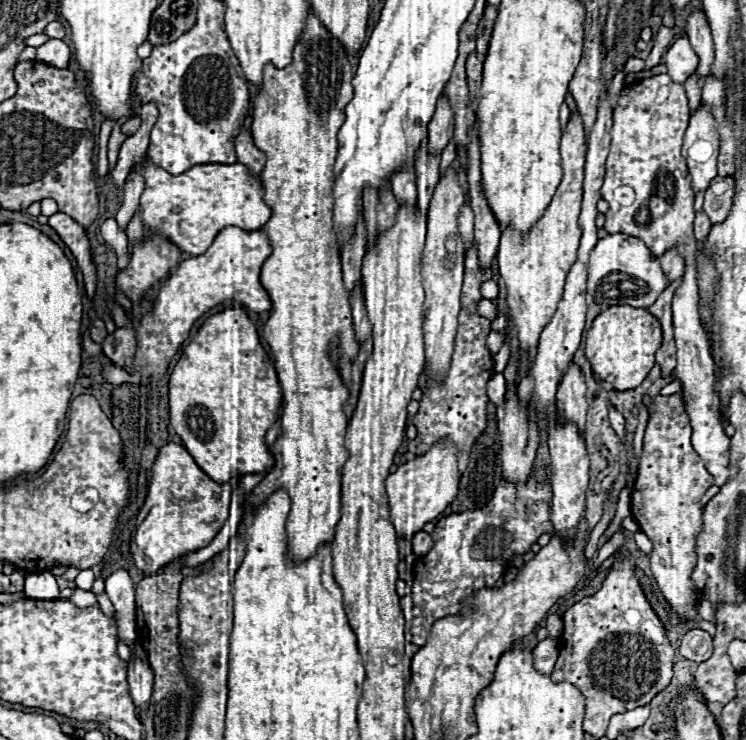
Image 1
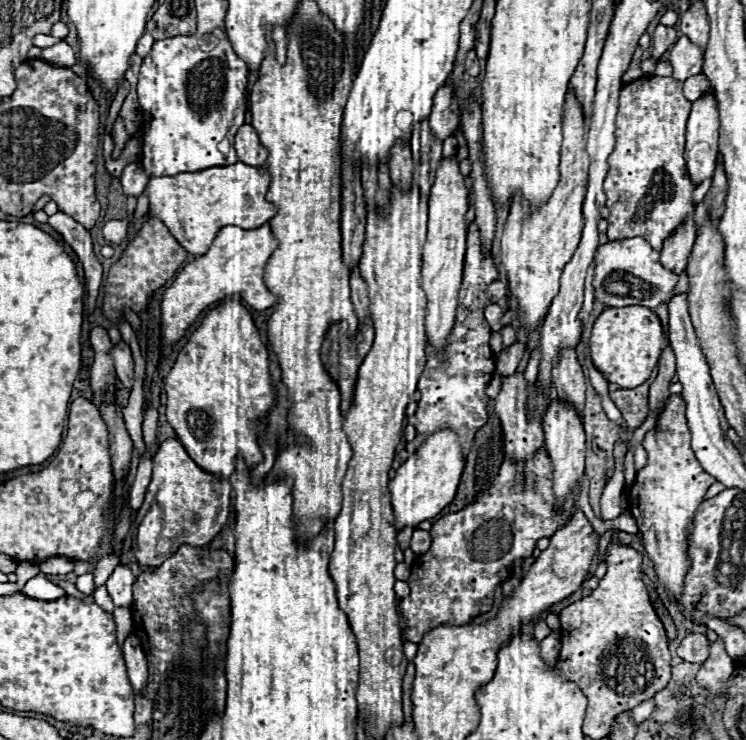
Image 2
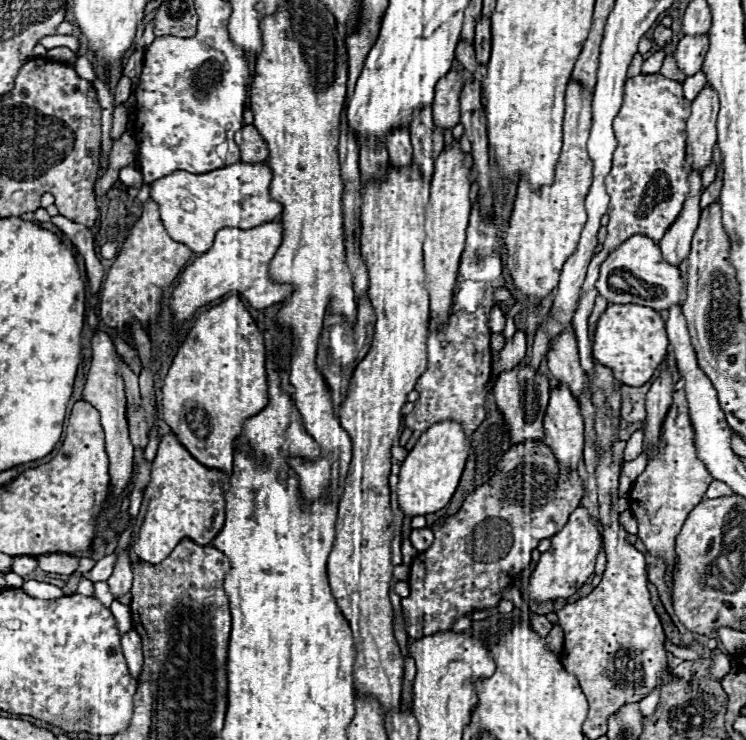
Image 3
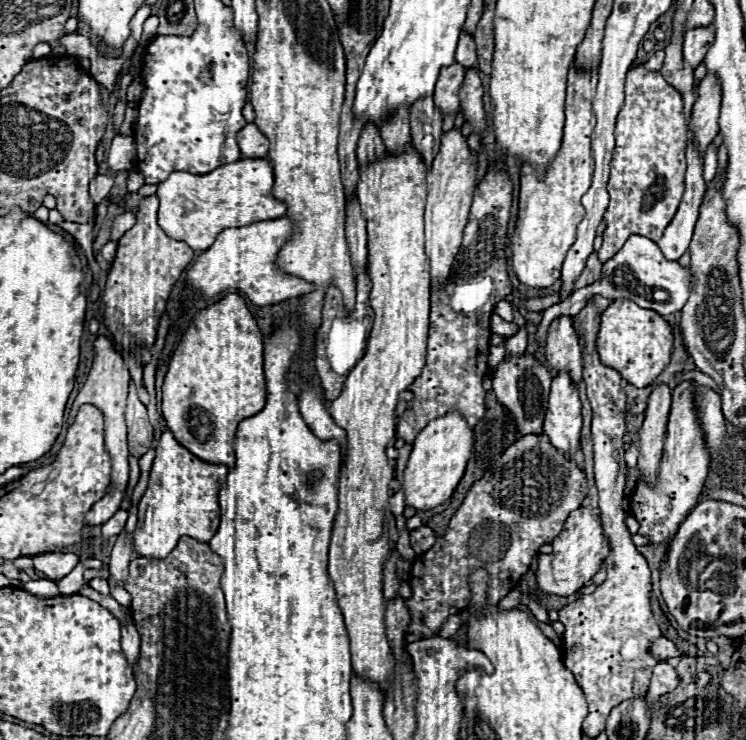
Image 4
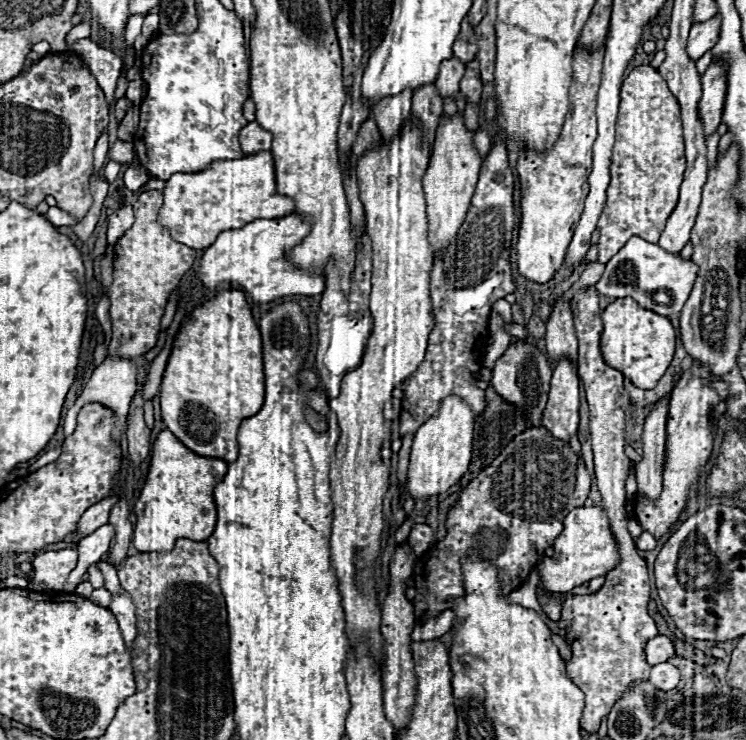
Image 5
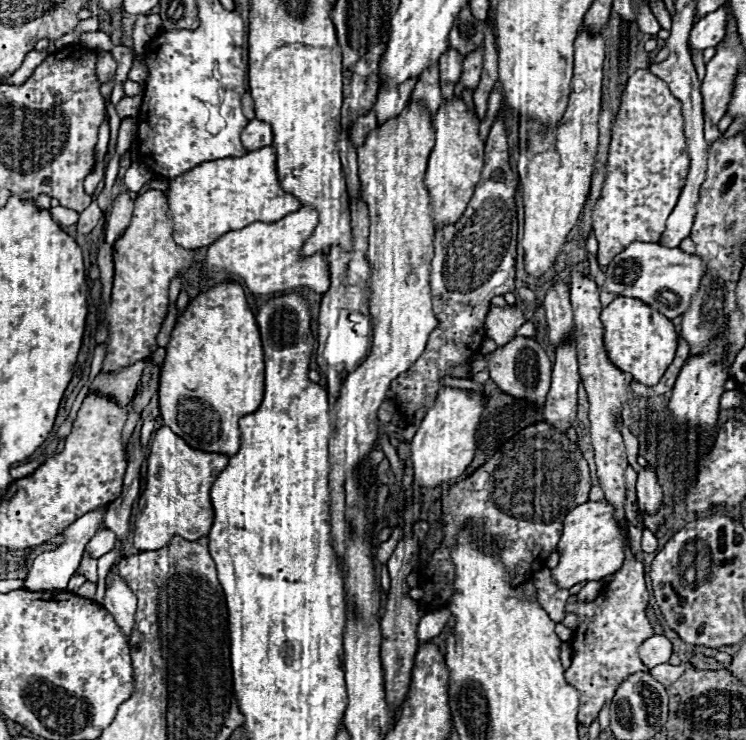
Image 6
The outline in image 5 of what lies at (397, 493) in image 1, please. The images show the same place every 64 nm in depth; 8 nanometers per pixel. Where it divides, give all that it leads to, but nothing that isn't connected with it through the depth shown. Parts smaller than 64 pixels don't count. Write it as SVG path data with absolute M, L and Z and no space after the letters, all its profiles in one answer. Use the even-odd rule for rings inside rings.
M456 396L446 398L442 402L440 412L428 418L414 434L410 466L408 466L408 482L406 482L410 498L428 502L432 496L448 494L448 490L468 470L472 458L472 432L474 432L472 410Z

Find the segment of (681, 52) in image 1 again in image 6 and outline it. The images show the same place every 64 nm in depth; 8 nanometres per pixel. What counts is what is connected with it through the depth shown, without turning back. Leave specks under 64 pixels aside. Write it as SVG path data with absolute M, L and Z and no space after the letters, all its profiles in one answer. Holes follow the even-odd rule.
M718 8L716 12L698 20L690 32L690 48L692 50L706 50L718 46L726 32L726 10Z

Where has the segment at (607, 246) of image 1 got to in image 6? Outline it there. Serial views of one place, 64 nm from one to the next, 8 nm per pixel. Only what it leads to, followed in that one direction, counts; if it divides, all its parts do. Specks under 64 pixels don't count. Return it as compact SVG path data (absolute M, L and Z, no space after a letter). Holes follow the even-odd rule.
M632 242L630 246L626 246L620 254L616 254L616 258L608 264L606 270L606 280L600 286L602 290L614 292L616 296L632 296L638 298L642 302L646 302L648 306L652 306L654 310L662 312L664 316L668 316L670 320L676 316L682 316L688 308L690 296L698 290L700 286L700 278L706 272L706 264L694 256L694 254L684 254L678 248L664 248L660 244L652 244L652 242ZM662 292L672 292L672 302L674 304L662 304L658 302L658 296Z

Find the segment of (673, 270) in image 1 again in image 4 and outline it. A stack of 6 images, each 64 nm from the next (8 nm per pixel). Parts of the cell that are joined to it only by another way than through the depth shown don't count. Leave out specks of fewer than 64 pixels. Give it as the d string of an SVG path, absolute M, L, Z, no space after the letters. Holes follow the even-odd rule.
M688 134L688 140L690 142L688 142L688 150L686 150L686 158L688 158L686 190L684 190L676 216L672 218L672 222L664 230L664 236L658 242L660 250L664 252L664 256L668 260L680 260L682 254L688 250L692 232L696 226L696 218L700 214L698 210L700 210L704 192L706 192L706 180L702 178L704 162L700 158L700 152L692 144L692 134Z

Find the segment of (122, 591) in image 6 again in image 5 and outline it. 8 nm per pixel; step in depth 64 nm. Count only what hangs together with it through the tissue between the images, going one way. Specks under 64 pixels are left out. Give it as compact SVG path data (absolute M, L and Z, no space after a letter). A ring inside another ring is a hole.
M128 594L124 596L114 596L112 598L112 606L110 610L116 614L122 636L124 636L124 644L128 646L128 650L132 650L132 644L136 640L136 616L134 616L134 604L132 598Z

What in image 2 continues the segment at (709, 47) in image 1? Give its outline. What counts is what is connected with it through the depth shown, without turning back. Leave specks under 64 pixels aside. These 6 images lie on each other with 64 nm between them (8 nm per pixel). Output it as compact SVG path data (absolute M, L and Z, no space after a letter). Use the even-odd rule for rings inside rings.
M696 2L688 8L688 12L684 12L682 16L682 22L680 22L680 28L682 32L692 40L696 42L696 46L702 48L702 52L706 52L706 46L708 46L708 32L710 32L710 22L708 22L708 16L706 16L706 8L702 2Z

